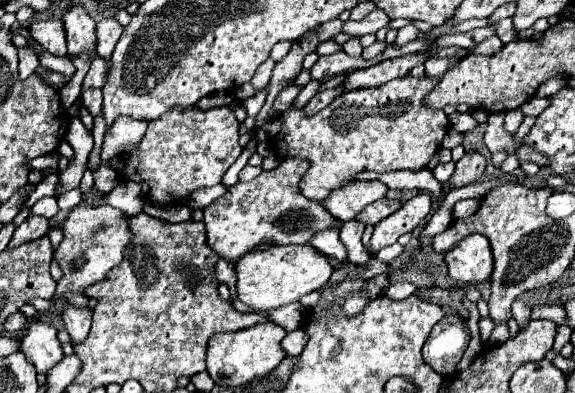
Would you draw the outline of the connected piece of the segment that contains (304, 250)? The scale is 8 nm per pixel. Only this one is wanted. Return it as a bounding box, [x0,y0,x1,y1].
[238,245,332,311]

